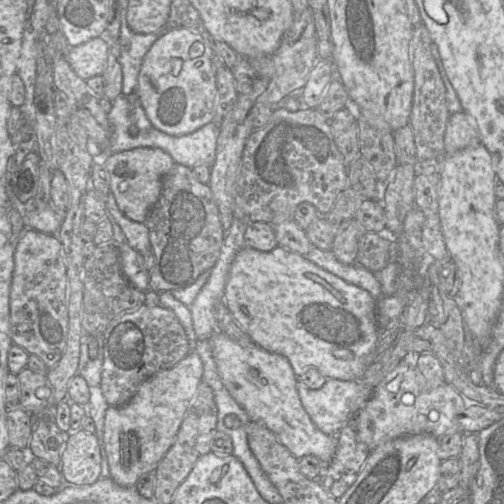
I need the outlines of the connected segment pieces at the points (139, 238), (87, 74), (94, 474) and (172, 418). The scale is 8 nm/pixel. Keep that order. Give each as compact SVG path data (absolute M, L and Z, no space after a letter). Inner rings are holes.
M111 193L106 199L106 207L108 217L113 218L121 227L129 246L138 252L146 252L151 249L149 231L145 223L135 222L126 217Z
M95 37L72 47L67 60L75 73L84 80L103 75L109 54L109 41L106 37Z
M73 430L65 441L60 469L65 482L89 485L101 477L101 454L95 433Z
M191 350L172 368L146 379L126 404L107 408L103 437L110 478L116 484L134 486L143 474L156 469L175 441L189 402L202 381L202 375L200 356Z

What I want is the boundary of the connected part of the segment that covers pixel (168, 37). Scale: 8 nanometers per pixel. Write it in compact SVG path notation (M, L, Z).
M186 28L170 29L150 47L138 76L137 93L154 127L169 135L180 136L213 121L217 90L213 53L208 42Z

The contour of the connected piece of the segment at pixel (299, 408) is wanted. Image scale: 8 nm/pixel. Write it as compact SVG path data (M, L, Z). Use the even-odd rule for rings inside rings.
M217 330L209 339L221 380L234 400L250 419L261 422L297 459L316 456L322 464L329 464L337 448L337 437L320 431L304 410L296 388L298 377L289 360L269 352L255 343L242 346Z

